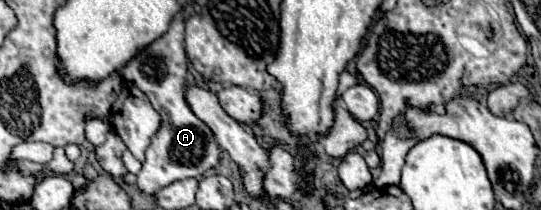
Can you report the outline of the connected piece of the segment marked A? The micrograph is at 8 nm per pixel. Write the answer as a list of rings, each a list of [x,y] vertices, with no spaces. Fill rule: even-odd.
[[[176,16],[170,24],[170,30],[144,48],[128,66],[122,70],[122,78],[140,88],[154,110],[160,114],[160,128],[152,136],[152,142],[146,150],[146,160],[138,172],[138,188],[146,194],[158,192],[162,186],[184,178],[200,178],[220,164],[220,146],[214,138],[214,132],[186,106],[184,100],[184,82],[186,82],[186,52],[184,52],[184,20]]]

